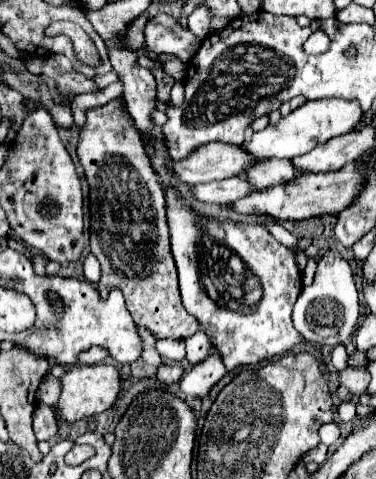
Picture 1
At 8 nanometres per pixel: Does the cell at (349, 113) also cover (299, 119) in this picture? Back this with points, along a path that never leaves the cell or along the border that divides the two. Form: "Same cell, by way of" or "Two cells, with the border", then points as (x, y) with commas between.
Same cell, by way of (328, 111)

